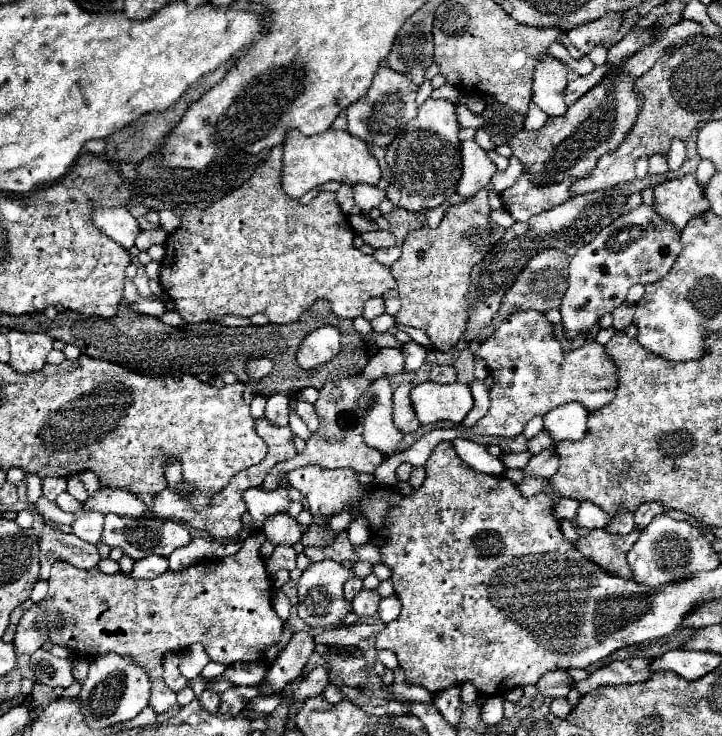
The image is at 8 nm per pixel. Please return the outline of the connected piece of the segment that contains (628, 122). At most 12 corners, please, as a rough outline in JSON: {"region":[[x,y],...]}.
{"region":[[632,27],[610,73],[562,117],[510,139],[530,181],[588,177],[642,111],[622,71],[662,27]]}

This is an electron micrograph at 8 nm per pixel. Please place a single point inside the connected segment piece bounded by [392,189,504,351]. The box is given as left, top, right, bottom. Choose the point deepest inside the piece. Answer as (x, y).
(433, 274)

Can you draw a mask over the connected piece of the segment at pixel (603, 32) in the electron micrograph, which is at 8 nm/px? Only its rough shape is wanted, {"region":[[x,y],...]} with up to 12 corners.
{"region":[[608,13],[570,29],[568,39],[586,55],[610,39],[622,13]]}

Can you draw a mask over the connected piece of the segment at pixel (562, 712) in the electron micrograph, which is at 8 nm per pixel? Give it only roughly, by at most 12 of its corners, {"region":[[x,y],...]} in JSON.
{"region":[[554,699],[550,711],[556,717],[566,719],[570,705],[566,699]]}

